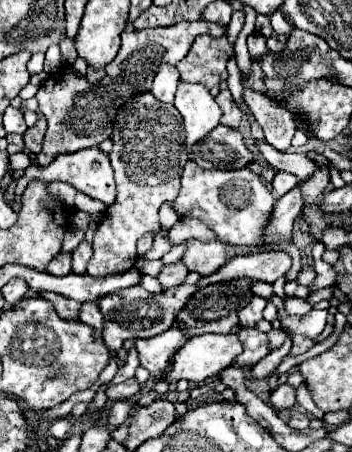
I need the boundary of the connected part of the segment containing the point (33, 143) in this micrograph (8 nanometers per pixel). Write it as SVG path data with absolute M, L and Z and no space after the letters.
M40 115L38 121L36 121L36 125L34 125L34 127L28 127L26 133L22 135L22 137L24 137L24 145L26 145L26 149L30 149L32 153L38 155L38 151L42 149L44 131L46 131L46 119L44 119L44 115Z

